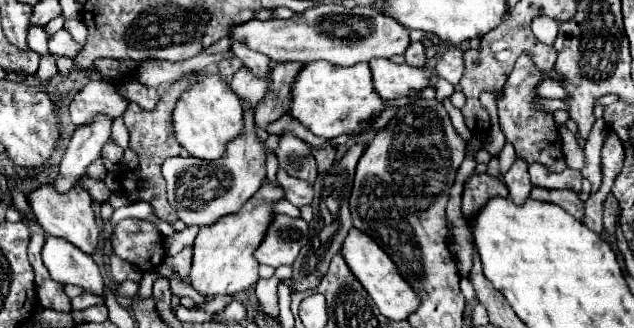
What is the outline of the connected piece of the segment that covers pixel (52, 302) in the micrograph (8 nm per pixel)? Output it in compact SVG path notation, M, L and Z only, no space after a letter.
M22 220L28 224L30 232L32 232L32 240L30 240L30 248L28 248L28 258L30 258L30 264L34 268L34 274L36 274L36 292L38 292L38 302L42 308L52 308L52 310L58 310L58 312L70 312L72 310L72 304L68 300L68 296L62 292L62 284L50 280L50 274L42 262L42 246L46 242L46 238L42 236L44 230L38 228L38 222L30 222L30 220Z

